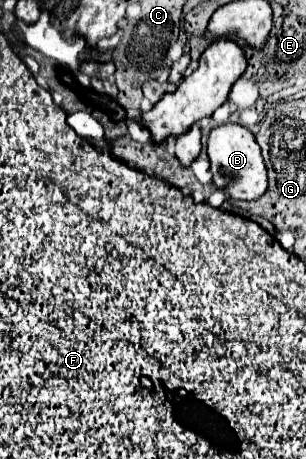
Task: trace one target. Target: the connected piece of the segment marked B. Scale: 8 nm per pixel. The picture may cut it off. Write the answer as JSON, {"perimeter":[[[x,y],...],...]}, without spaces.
{"perimeter":[[[234,123],[214,127],[208,135],[208,157],[210,157],[210,171],[214,175],[214,185],[226,191],[232,199],[252,201],[266,193],[268,177],[264,159],[254,135],[246,127]]]}

